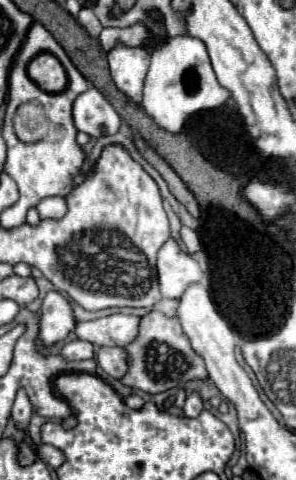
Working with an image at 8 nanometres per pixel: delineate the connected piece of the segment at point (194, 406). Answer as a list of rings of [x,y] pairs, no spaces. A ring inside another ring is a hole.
[[[191,393],[187,399],[185,399],[185,405],[183,405],[183,413],[185,417],[197,417],[199,413],[203,411],[203,401],[197,393]]]

